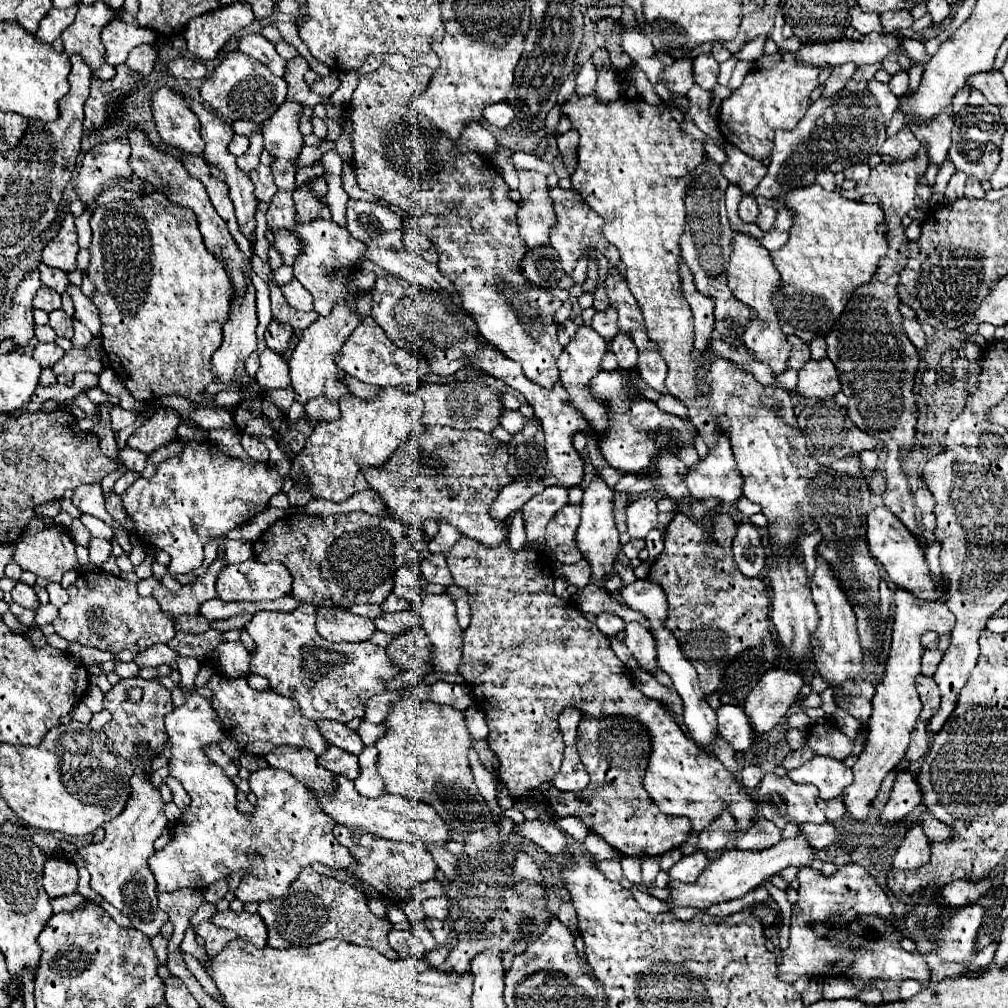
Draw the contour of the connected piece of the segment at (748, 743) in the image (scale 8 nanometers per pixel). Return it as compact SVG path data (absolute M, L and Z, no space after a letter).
M721 706L717 710L717 730L735 752L747 752L755 744L755 730L749 724L747 714L743 714L741 706Z

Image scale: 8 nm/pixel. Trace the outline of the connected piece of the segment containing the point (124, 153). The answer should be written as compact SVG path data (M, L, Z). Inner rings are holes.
M111 140L85 154L77 176L77 194L87 208L95 204L97 196L113 178L133 178L129 154L131 150L127 140Z

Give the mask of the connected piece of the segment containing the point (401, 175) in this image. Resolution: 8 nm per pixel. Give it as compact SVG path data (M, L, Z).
M393 52L404 61L397 61L396 70L391 66L379 66L377 70L361 76L359 86L353 92L353 100L347 108L347 118L351 122L351 146L353 146L353 170L357 176L359 188L371 192L373 196L387 200L411 216L419 220L419 226L439 252L439 270L445 278L449 278L461 296L461 304L467 312L471 312L477 320L479 334L499 348L507 358L519 362L527 378L543 388L551 388L559 382L557 358L563 346L557 340L557 322L555 312L561 308L561 300L551 292L533 286L533 282L523 274L523 258L527 254L527 244L523 244L519 236L519 228L515 222L515 206L509 198L509 188L503 182L501 174L477 152L457 154L457 142L443 142L443 134L433 130L433 124L427 122L423 114L411 108L412 89L424 92L431 79L427 79L435 70L425 64L415 62L401 52Z

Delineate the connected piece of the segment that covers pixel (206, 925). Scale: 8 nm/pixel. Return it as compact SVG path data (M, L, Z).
M209 920L201 922L199 926L195 926L195 934L199 934L205 940L205 950L207 950L207 956L211 956L211 958L217 956L231 940L237 938L235 932L225 930L225 928L217 928Z

